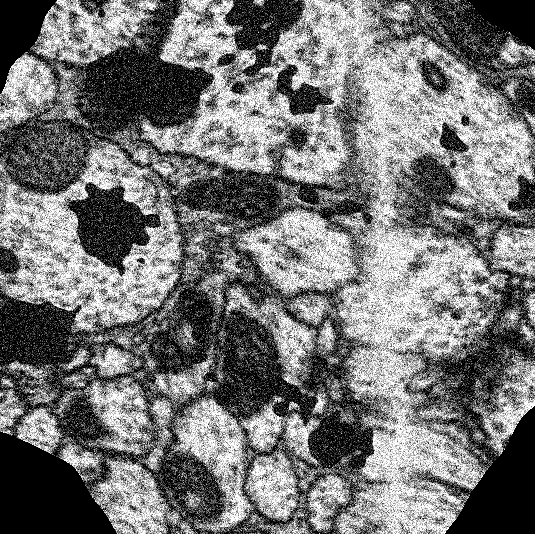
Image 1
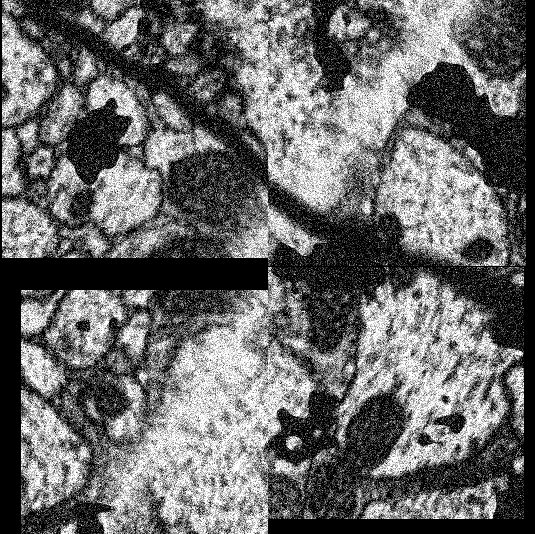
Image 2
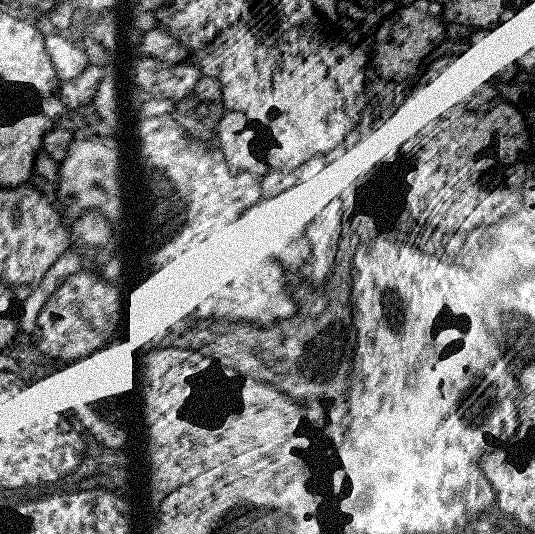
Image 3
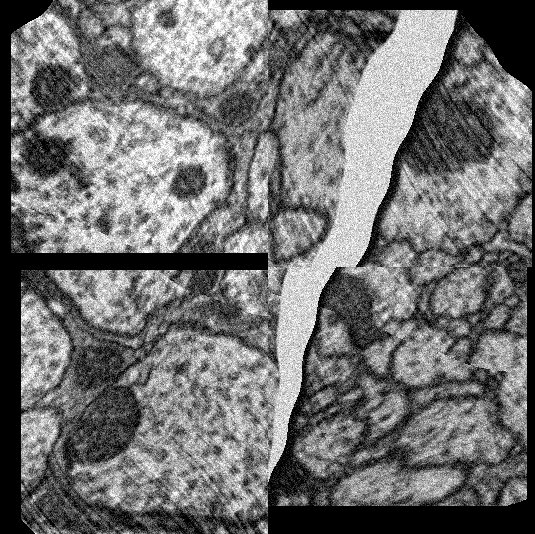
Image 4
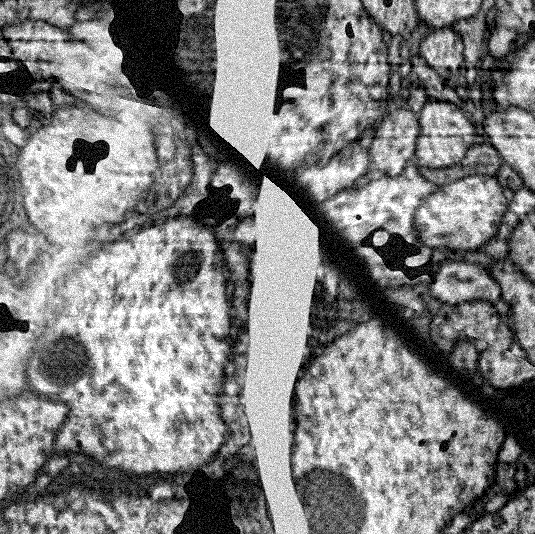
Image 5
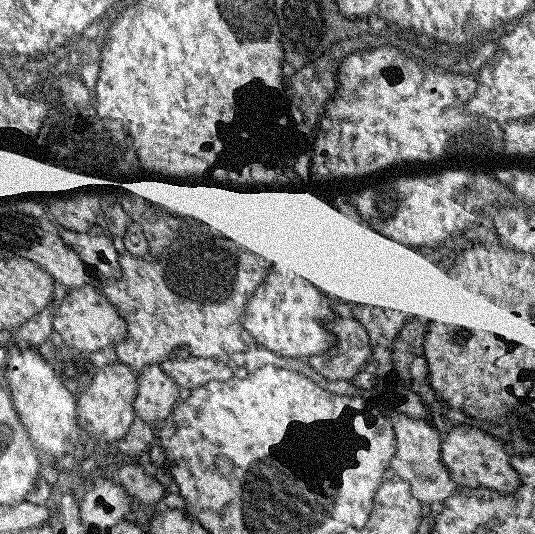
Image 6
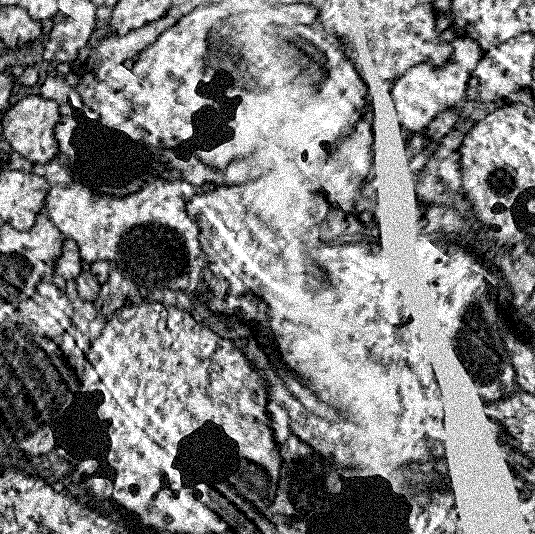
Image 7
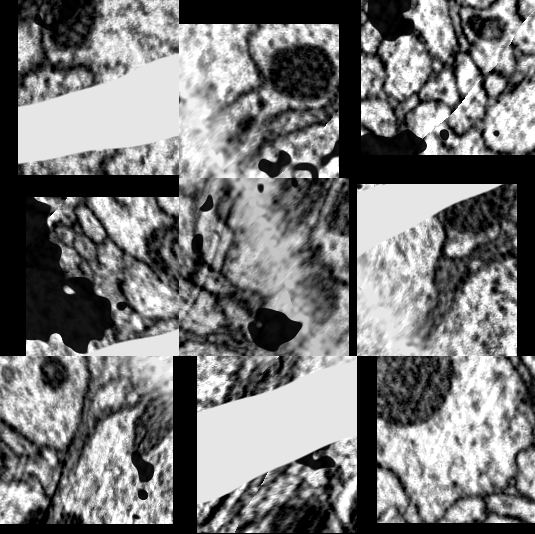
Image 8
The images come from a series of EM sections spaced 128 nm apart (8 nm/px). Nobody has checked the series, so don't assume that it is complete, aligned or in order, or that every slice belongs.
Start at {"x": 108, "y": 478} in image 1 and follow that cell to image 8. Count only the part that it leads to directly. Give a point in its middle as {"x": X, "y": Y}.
{"x": 522, "y": 119}

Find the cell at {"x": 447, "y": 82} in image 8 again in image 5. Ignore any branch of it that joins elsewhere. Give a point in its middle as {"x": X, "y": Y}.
{"x": 484, "y": 160}

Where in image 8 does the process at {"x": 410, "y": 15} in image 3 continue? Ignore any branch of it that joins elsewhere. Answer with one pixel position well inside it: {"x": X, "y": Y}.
{"x": 189, "y": 308}

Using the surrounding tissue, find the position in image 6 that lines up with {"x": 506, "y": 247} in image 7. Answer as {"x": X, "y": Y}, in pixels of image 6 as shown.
{"x": 484, "y": 242}

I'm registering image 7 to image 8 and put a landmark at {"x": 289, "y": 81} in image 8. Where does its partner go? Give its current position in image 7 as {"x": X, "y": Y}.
{"x": 165, "y": 259}

